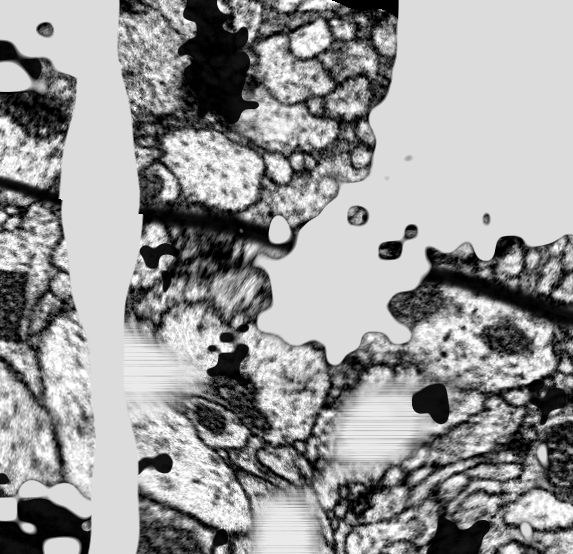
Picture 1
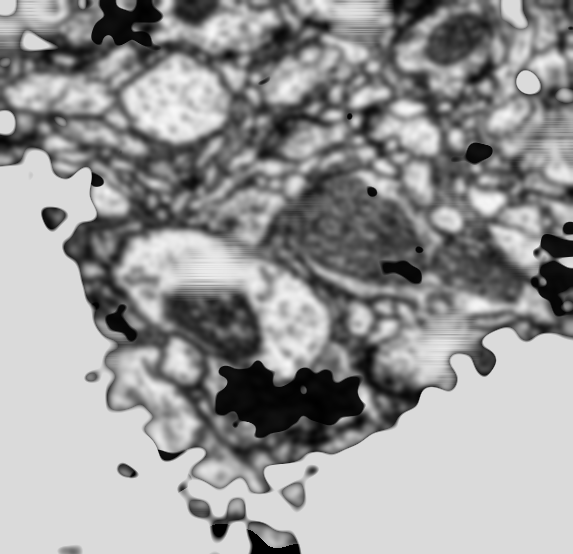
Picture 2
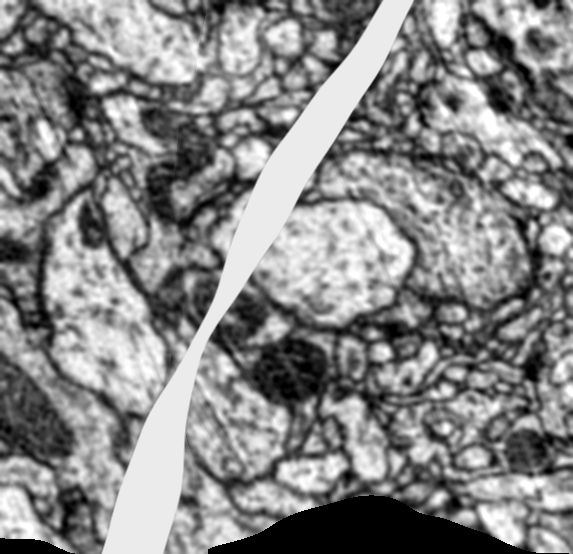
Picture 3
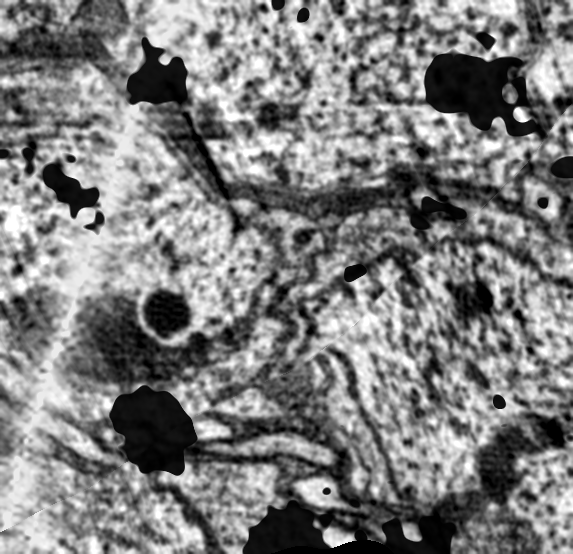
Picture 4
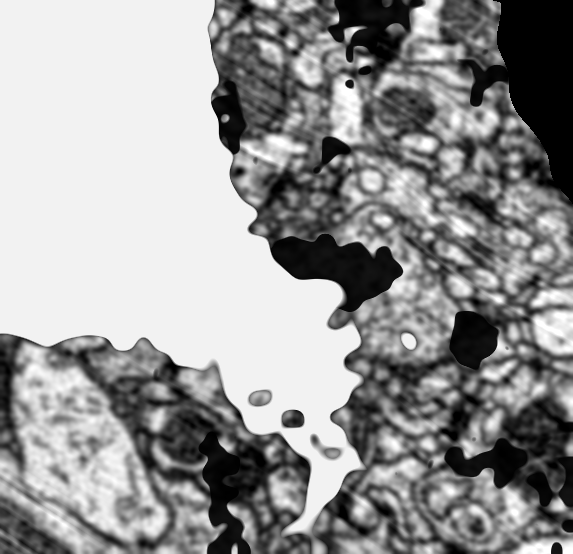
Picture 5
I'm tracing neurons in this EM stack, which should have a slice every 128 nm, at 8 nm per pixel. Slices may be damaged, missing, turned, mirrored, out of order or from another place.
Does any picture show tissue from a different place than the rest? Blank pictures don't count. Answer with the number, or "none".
4

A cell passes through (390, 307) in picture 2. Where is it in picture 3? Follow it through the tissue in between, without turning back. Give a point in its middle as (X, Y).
(475, 323)

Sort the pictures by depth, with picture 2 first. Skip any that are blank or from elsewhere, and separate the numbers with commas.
2, 1, 5, 3

